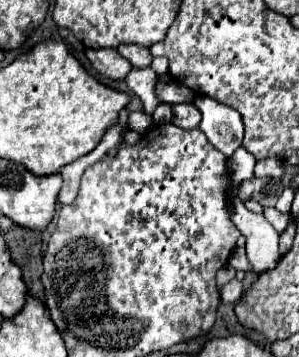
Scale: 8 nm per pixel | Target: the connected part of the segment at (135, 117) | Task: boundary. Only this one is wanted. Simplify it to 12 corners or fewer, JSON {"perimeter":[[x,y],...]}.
{"perimeter":[[143,112],[129,114],[129,130],[143,134],[153,118]]}

